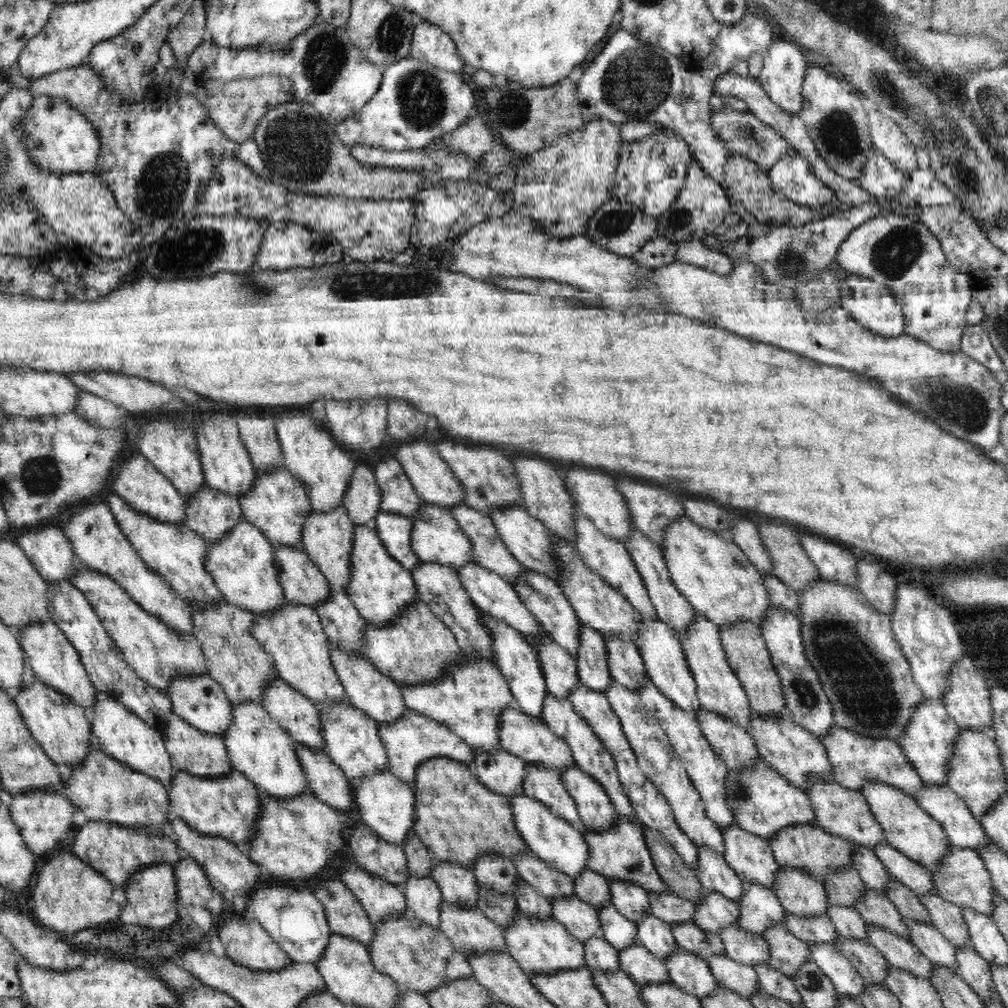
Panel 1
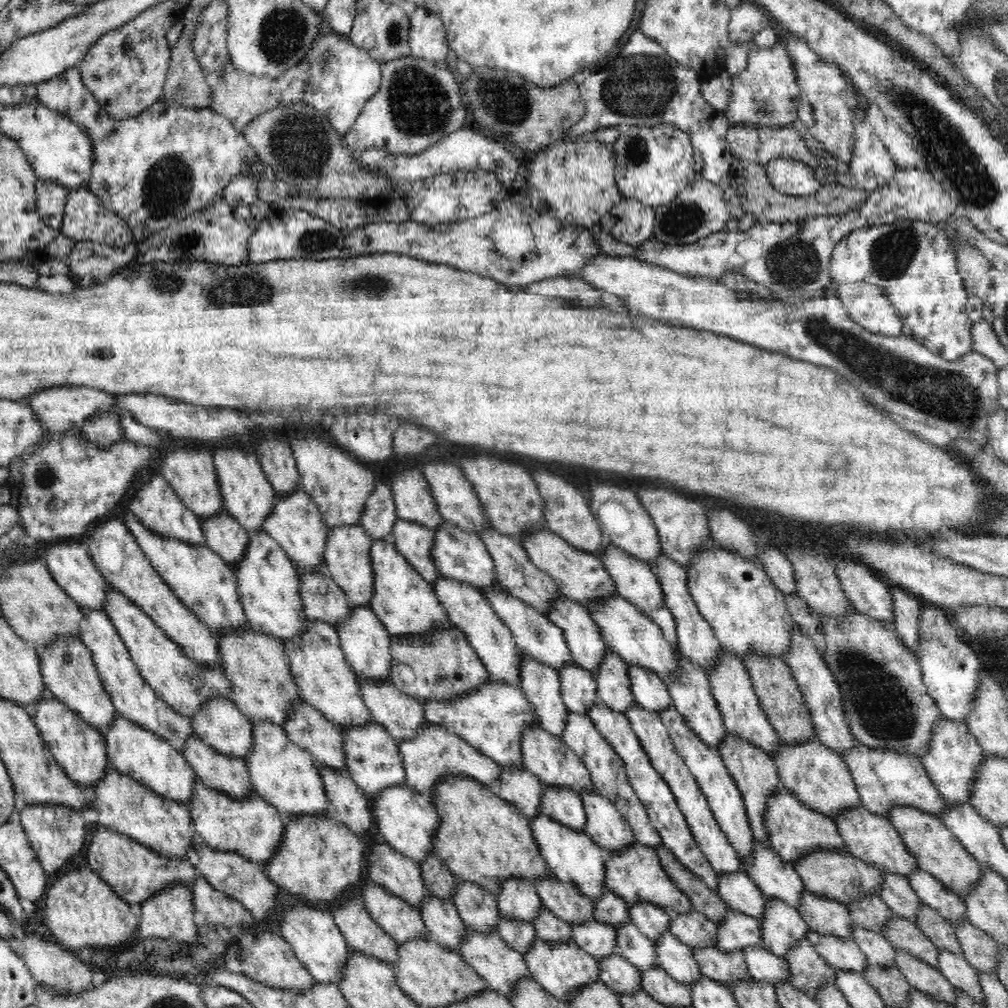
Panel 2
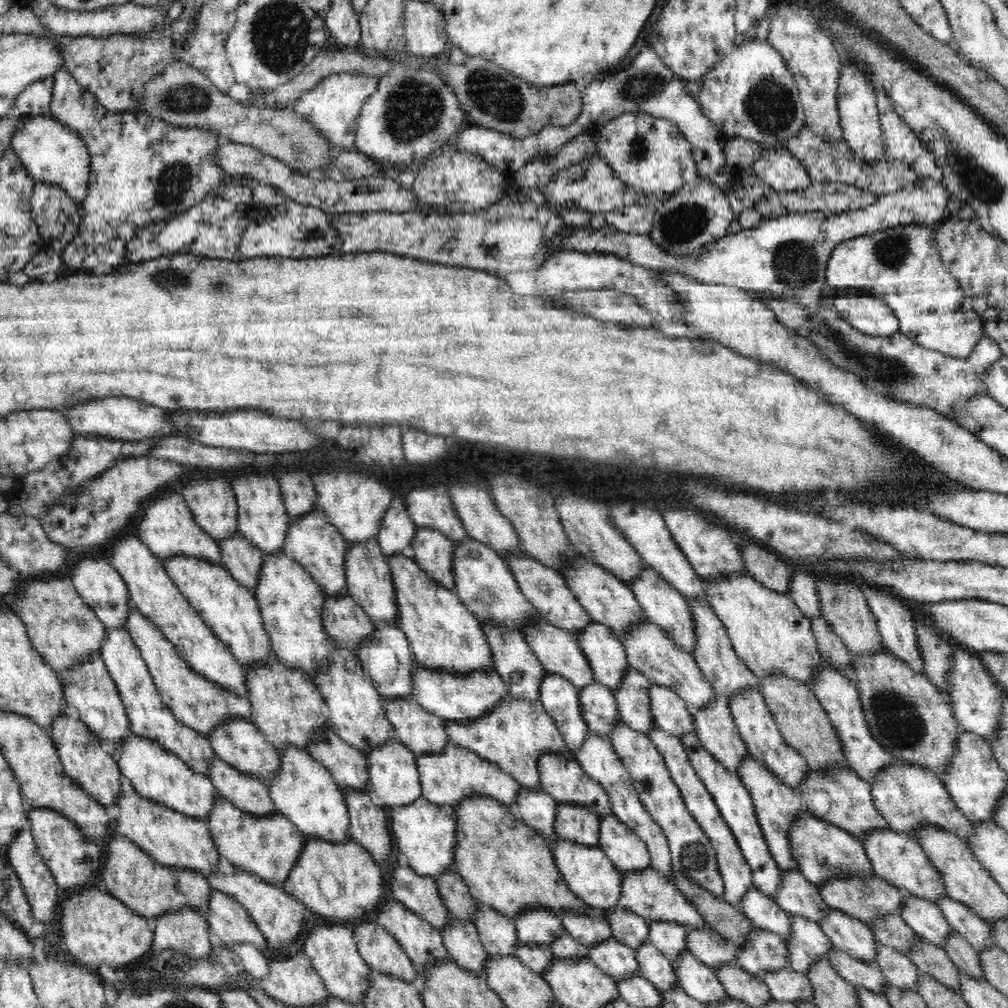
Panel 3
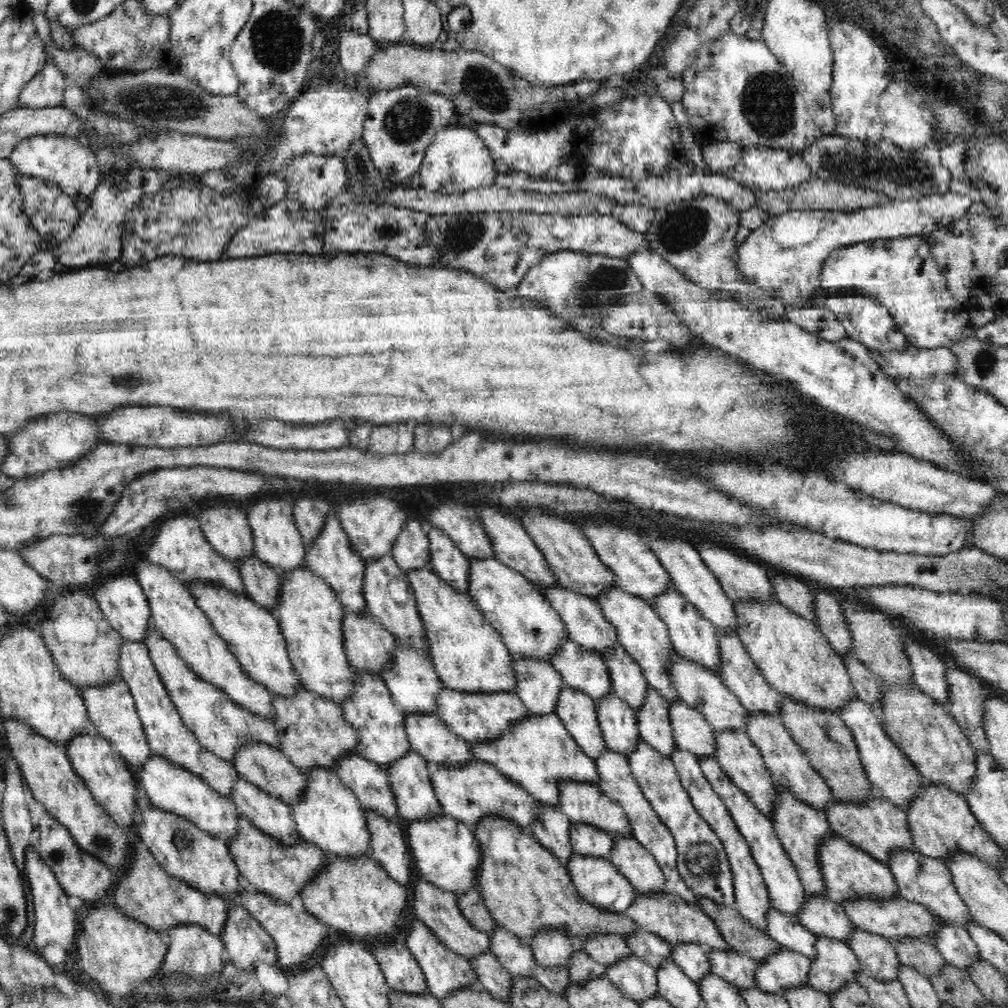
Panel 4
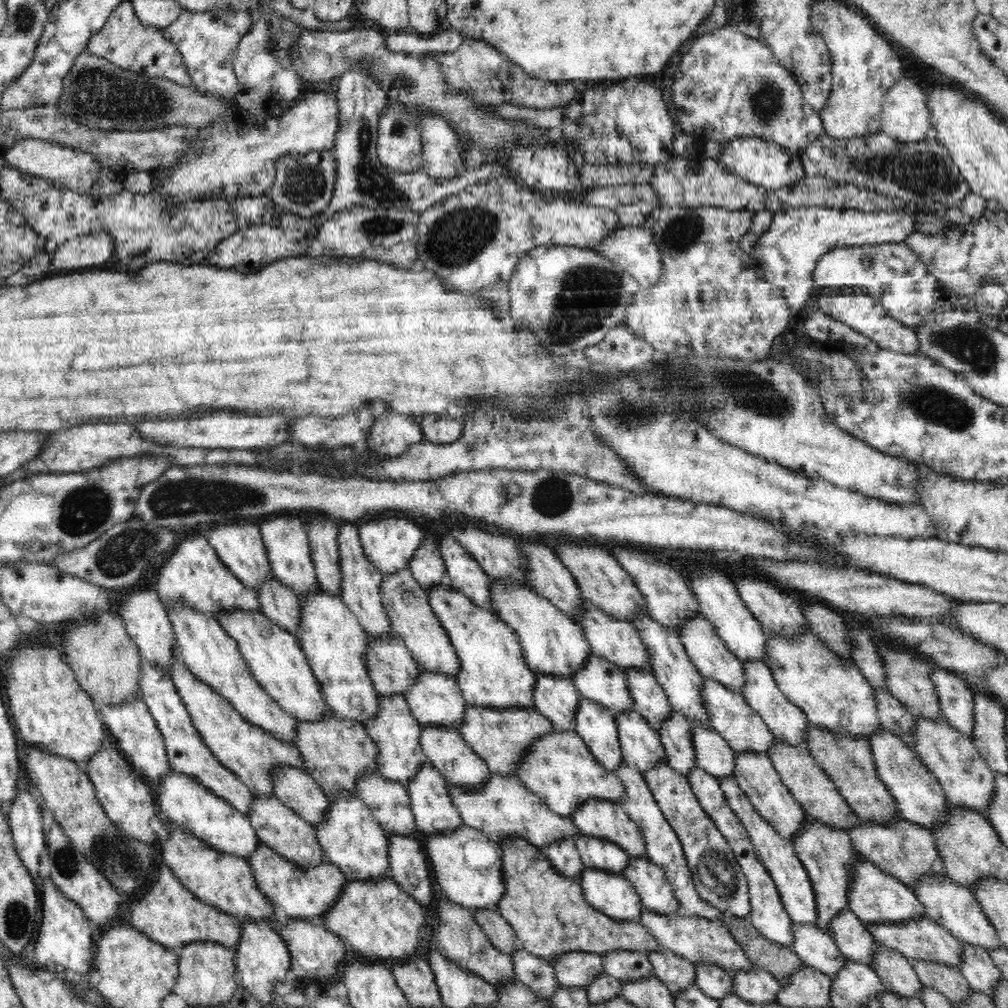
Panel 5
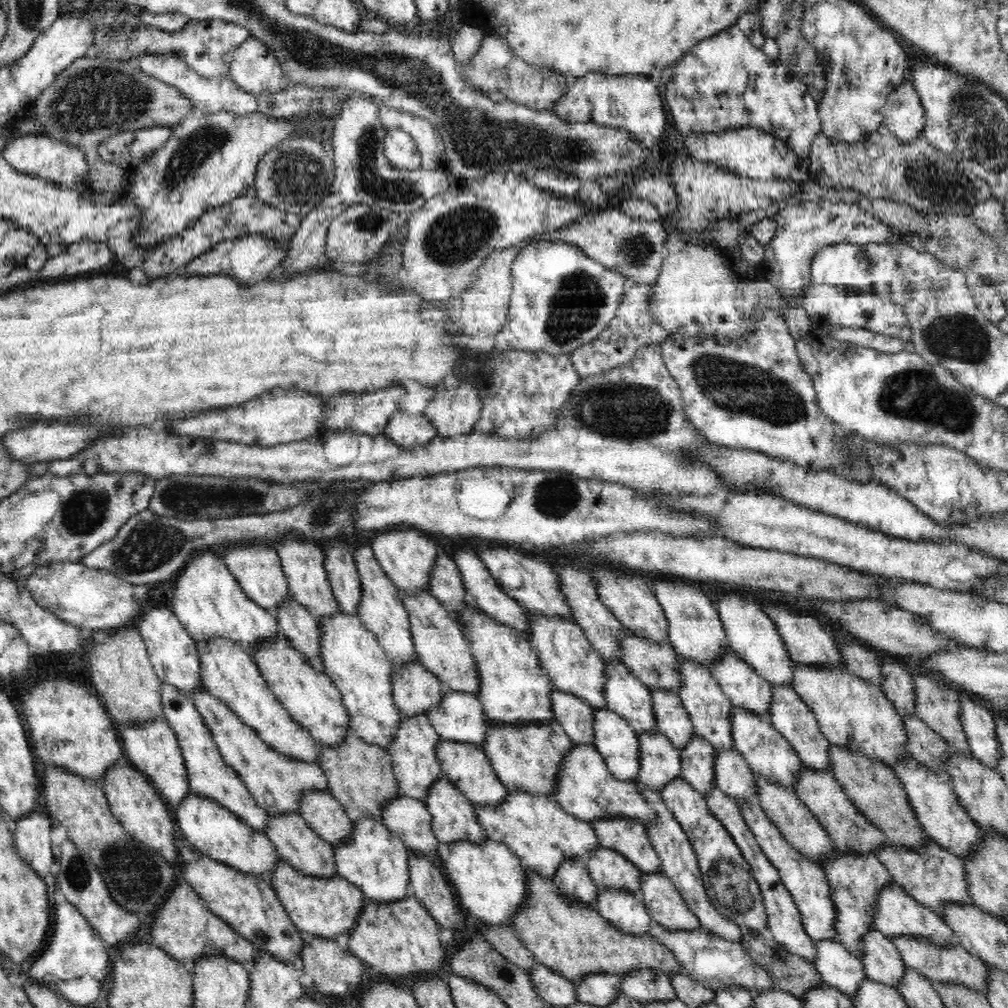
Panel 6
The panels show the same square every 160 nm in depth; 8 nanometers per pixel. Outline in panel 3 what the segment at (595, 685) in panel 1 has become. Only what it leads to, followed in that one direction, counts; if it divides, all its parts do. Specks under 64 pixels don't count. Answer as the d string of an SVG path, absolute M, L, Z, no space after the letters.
M630 667L625 670L622 682L613 690L621 722L644 734L648 734L655 724L648 692L651 684L640 671Z

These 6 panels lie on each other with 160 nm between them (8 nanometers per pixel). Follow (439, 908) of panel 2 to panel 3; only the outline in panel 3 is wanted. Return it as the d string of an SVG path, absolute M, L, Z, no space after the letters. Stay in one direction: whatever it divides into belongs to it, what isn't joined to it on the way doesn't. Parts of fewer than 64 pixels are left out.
M450 917L441 930L444 946L460 967L484 976L484 965L489 955L480 940L475 924L470 920Z

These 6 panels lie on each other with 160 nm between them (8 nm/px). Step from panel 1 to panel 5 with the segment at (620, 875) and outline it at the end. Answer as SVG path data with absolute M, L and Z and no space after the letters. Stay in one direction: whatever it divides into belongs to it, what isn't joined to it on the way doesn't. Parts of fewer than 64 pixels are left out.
M643 906L639 920L660 946L674 951L678 956L694 963L694 966L702 961L712 963L730 973L754 967L754 963L746 956L729 928L720 919L708 920L696 915L684 916L681 913L664 915Z

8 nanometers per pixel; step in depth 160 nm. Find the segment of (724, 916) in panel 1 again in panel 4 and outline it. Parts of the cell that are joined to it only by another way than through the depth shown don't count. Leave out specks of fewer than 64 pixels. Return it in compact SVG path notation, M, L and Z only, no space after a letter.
M781 946L761 963L757 963L756 983L763 992L780 994L794 986L808 986L811 964L808 956Z

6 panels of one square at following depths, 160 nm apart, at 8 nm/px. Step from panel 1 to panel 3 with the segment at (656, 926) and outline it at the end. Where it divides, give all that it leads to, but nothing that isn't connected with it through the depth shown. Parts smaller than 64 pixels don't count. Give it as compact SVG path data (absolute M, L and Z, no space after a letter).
M684 949L675 961L671 961L671 965L680 987L706 1006L715 1005L729 997L714 969L698 960L688 949Z

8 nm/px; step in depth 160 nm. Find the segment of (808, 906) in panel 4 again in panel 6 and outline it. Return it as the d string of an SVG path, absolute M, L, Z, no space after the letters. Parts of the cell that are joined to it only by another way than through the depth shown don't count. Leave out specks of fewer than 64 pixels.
M869 930L861 938L861 956L867 977L873 982L898 988L904 976L905 964L896 945L879 930Z

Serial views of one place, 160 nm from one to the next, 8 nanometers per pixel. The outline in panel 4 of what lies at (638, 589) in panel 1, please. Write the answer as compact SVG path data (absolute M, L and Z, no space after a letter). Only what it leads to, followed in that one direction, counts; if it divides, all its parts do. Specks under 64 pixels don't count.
M666 589L662 594L656 595L653 600L653 609L668 627L669 637L673 648L680 656L698 662L698 664L716 672L721 665L720 645L718 642L716 627L711 621L694 606L681 592L676 589Z

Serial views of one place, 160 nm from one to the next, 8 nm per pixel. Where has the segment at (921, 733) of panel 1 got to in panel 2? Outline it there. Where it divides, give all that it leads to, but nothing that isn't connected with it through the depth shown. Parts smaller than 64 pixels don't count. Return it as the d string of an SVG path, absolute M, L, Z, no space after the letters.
M944 717L934 726L928 752L918 758L928 772L934 787L938 789L938 793L945 798L945 802L961 803L969 802L969 790L985 756L982 746L965 724Z

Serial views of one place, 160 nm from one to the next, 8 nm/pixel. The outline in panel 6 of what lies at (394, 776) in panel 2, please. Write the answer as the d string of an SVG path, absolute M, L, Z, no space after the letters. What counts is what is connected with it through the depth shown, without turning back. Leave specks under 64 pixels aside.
M443 776L442 778L438 778L438 780L431 785L424 801L432 817L431 827L434 837L436 837L440 843L470 842L471 844L476 844L476 842L486 842L486 840L490 840L485 830L477 821L475 804L470 802L468 798L464 796L464 793L456 788L456 785L449 782L447 777Z

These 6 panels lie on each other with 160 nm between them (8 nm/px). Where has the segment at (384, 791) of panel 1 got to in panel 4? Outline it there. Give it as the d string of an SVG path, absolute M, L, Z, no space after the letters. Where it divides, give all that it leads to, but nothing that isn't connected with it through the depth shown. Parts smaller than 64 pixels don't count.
M434 813L430 818L410 821L405 833L410 854L422 879L454 894L470 889L479 890L476 878L481 863L480 845L471 826L445 813Z

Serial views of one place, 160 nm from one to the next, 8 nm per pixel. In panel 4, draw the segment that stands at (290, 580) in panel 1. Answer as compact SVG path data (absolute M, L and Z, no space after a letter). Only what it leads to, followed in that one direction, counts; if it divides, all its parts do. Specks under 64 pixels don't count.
M344 613L341 632L345 653L356 670L379 675L391 665L391 652L397 647L398 640L372 613Z

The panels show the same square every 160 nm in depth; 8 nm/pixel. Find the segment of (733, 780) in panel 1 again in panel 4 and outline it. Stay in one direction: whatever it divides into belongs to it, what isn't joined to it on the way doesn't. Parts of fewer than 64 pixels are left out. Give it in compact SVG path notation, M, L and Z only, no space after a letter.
M832 833L832 836L828 836L820 844L818 855L820 855L819 865L821 866L826 894L832 901L842 904L854 897L888 900L902 897L889 866L863 852L846 838L840 837L839 834Z

